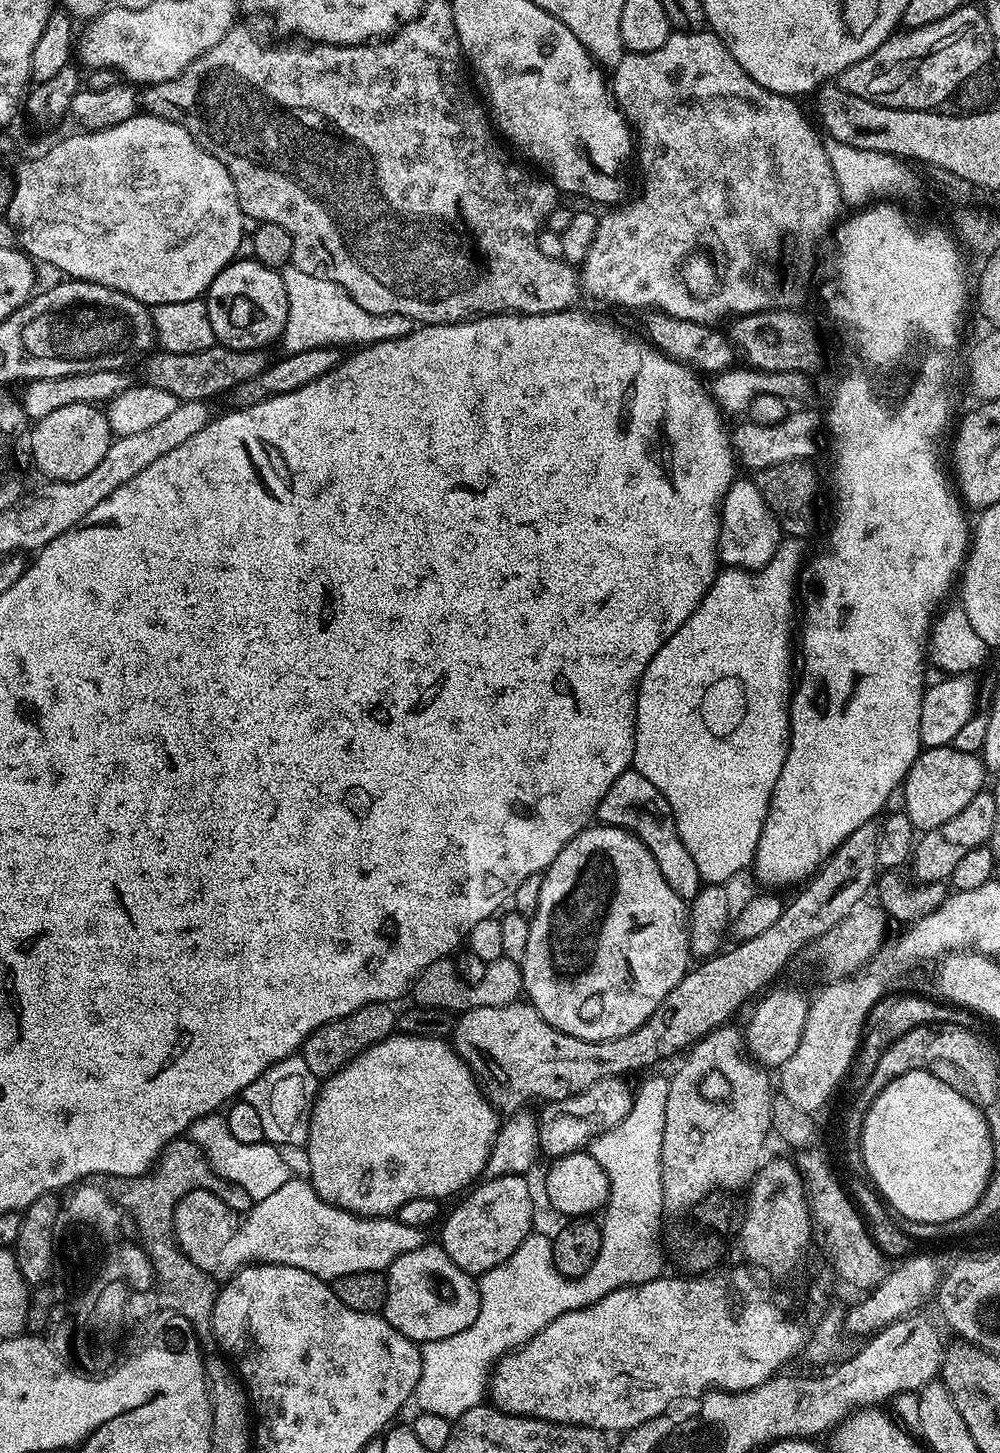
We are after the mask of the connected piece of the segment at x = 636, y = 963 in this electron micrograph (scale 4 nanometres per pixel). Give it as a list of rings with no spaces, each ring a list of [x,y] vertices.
[[[593,823],[591,826],[583,828],[577,836],[562,850],[562,854],[558,854],[558,858],[554,858],[554,862],[543,872],[544,881],[542,882],[542,894],[538,894],[538,910],[530,918],[530,939],[526,942],[526,954],[522,961],[524,967],[524,988],[528,991],[527,999],[538,1010],[538,1014],[542,1014],[542,1018],[546,1018],[546,1022],[550,1022],[550,1026],[554,1026],[558,1030],[562,1030],[562,1034],[570,1034],[574,1038],[582,1038],[583,1040],[609,1040],[610,1038],[622,1038],[622,1034],[630,1034],[634,1030],[638,1030],[638,1026],[642,1026],[642,1022],[646,1022],[646,1018],[650,1018],[650,1014],[654,1014],[654,1010],[658,1010],[658,1006],[662,1002],[662,998],[666,998],[666,994],[670,994],[670,990],[674,990],[674,986],[678,986],[678,982],[682,982],[682,978],[690,971],[689,942],[688,942],[688,920],[689,909],[686,902],[682,898],[678,898],[678,894],[674,894],[674,890],[670,890],[670,886],[666,882],[666,878],[662,878],[662,870],[658,870],[658,862],[654,862],[654,854],[650,854],[647,846],[638,839],[632,832],[627,832],[625,828],[615,828],[609,824]]]

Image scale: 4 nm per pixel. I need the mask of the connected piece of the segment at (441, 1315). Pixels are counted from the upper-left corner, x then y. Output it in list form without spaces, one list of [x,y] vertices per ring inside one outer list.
[[[421,1242],[414,1250],[394,1258],[394,1262],[386,1269],[386,1279],[388,1285],[382,1315],[390,1322],[390,1326],[394,1326],[394,1330],[406,1338],[417,1342],[445,1340],[454,1334],[462,1334],[478,1318],[480,1290],[473,1273],[463,1272],[439,1243]]]

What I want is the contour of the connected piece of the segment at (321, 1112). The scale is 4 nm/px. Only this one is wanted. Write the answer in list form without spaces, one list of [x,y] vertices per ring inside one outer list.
[[[393,1034],[362,1050],[350,1063],[338,1069],[334,1075],[327,1077],[319,1085],[308,1123],[306,1145],[308,1173],[306,1176],[312,1189],[328,1204],[352,1212],[356,1216],[388,1218],[414,1198],[430,1198],[444,1202],[447,1201],[447,1196],[452,1196],[455,1192],[463,1193],[471,1189],[481,1179],[482,1173],[488,1167],[492,1143],[496,1140],[496,1131],[500,1128],[501,1123],[501,1117],[492,1101],[488,1099],[479,1079],[472,1075],[472,1069],[469,1068],[468,1063],[456,1053],[455,1047],[447,1039],[423,1034]]]

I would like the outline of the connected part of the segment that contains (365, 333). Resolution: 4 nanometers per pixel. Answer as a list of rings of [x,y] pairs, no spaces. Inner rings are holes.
[[[291,266],[283,269],[286,286],[286,326],[282,337],[284,352],[293,354],[315,348],[336,348],[340,344],[351,346],[367,346],[383,340],[402,338],[410,334],[414,322],[402,314],[370,314],[370,310],[362,310],[358,302],[341,284],[330,282],[326,278],[314,278],[310,274],[302,274],[302,270]]]

